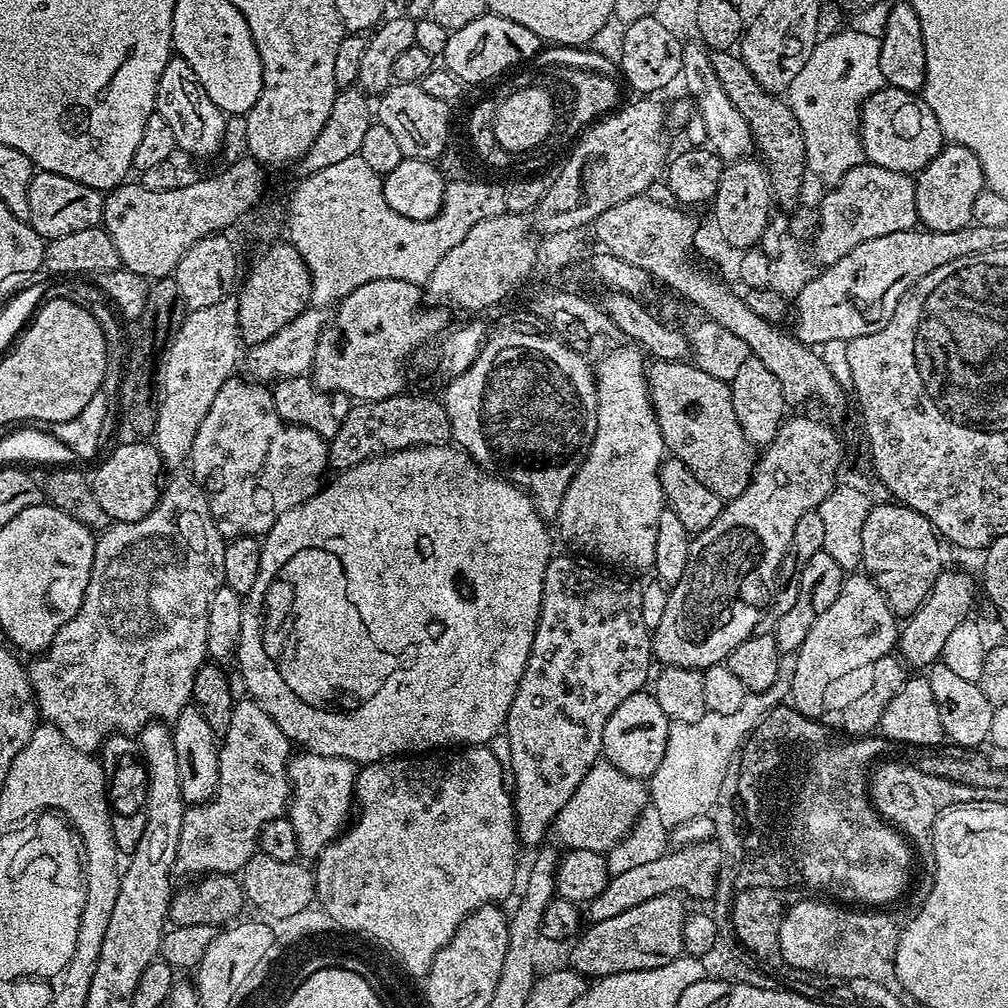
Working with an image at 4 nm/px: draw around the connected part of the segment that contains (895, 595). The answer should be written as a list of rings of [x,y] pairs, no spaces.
[[[873,503],[866,514],[866,522],[862,525],[862,568],[884,591],[897,617],[907,618],[922,606],[942,571],[942,540],[925,516],[902,503],[887,503]]]

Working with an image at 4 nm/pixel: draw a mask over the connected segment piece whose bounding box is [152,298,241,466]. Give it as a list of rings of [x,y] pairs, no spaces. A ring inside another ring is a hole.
[[[225,298],[214,306],[202,306],[202,310],[191,310],[185,320],[179,321],[178,327],[173,331],[168,346],[166,360],[158,366],[156,372],[156,405],[157,414],[155,430],[153,432],[153,445],[159,453],[161,461],[165,465],[176,465],[184,462],[188,452],[193,446],[194,434],[198,426],[210,410],[214,397],[218,390],[233,375],[232,370],[236,366],[236,360],[240,358],[240,327],[238,326],[238,310],[235,299]]]

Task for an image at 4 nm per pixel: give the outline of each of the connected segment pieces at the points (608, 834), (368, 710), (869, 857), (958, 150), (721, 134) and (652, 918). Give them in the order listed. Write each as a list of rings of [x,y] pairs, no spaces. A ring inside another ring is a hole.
[[[597,762],[592,769],[578,782],[578,790],[570,794],[570,802],[562,806],[554,821],[554,836],[561,840],[565,849],[581,848],[582,850],[594,850],[595,852],[607,853],[616,843],[623,839],[637,821],[641,809],[649,803],[649,789],[643,779],[622,774],[612,764]]]
[[[451,443],[442,444],[422,444],[413,448],[399,449],[397,452],[387,452],[381,456],[375,456],[371,460],[364,460],[352,468],[341,471],[336,476],[337,480],[325,483],[318,494],[314,494],[306,502],[302,502],[298,507],[286,510],[278,522],[266,533],[262,540],[260,549],[260,565],[258,566],[258,579],[254,586],[243,597],[244,609],[242,610],[242,632],[240,641],[236,647],[234,657],[235,663],[240,663],[240,676],[244,679],[244,688],[249,697],[256,701],[270,718],[286,734],[286,738],[293,745],[299,746],[303,751],[322,754],[330,758],[342,758],[350,760],[357,766],[372,764],[375,760],[386,760],[401,754],[428,754],[433,750],[448,750],[453,746],[484,746],[496,736],[496,731],[505,727],[508,719],[508,711],[514,702],[514,694],[518,690],[518,682],[522,682],[522,674],[528,665],[530,658],[530,646],[534,646],[534,634],[538,626],[540,617],[540,607],[542,606],[542,582],[546,574],[546,566],[554,549],[548,541],[549,525],[539,514],[532,504],[532,497],[522,488],[502,480],[498,476],[485,472],[479,464],[475,464],[468,453]]]
[[[787,703],[777,704],[746,737],[749,745],[744,756],[744,769],[734,776],[736,792],[740,795],[739,806],[748,808],[751,832],[745,861],[738,865],[740,874],[735,877],[739,891],[732,899],[730,923],[737,942],[749,952],[747,955],[764,966],[781,963],[782,918],[798,899],[797,893],[788,888],[809,888],[812,891],[809,893],[823,894],[848,906],[888,904],[908,888],[908,874],[912,870],[909,843],[876,811],[871,799],[860,793],[873,765],[879,760],[891,761],[895,757],[892,755],[898,751],[897,745],[876,734],[853,739],[853,744],[839,744],[820,722],[804,716]],[[863,743],[868,747],[868,753],[856,760],[856,752],[863,750]]]
[[[945,143],[944,148],[915,177],[916,219],[929,232],[957,232],[973,223],[974,198],[985,191],[984,175],[978,158],[966,146]]]
[[[687,41],[684,44],[680,73],[681,85],[684,84],[685,93],[695,101],[697,113],[705,123],[706,142],[709,148],[724,162],[749,157],[755,151],[755,140],[749,123],[735,109],[734,102],[726,95],[726,90],[722,89],[713,68],[711,55],[699,41]]]
[[[676,894],[650,898],[614,918],[606,918],[606,922],[589,923],[575,937],[567,963],[585,978],[666,966],[666,962],[678,958],[684,952],[682,930],[686,911],[683,902]]]

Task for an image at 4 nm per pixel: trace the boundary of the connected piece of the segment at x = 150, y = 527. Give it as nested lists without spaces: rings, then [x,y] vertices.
[[[191,475],[176,476],[172,481],[163,485],[160,500],[138,522],[112,522],[107,529],[99,533],[94,550],[94,562],[90,570],[90,582],[86,586],[86,594],[82,598],[82,606],[58,634],[54,634],[54,642],[45,652],[39,653],[31,665],[27,665],[28,681],[32,687],[32,694],[36,697],[36,710],[41,721],[53,724],[62,732],[62,738],[70,742],[82,752],[95,753],[105,743],[106,737],[113,730],[120,730],[123,724],[136,724],[143,726],[149,722],[171,722],[182,714],[182,710],[189,707],[194,690],[194,674],[206,662],[206,614],[212,601],[212,595],[222,587],[224,575],[222,574],[222,554],[226,538],[218,530],[214,518],[210,514],[210,506],[202,486],[192,479]]]

